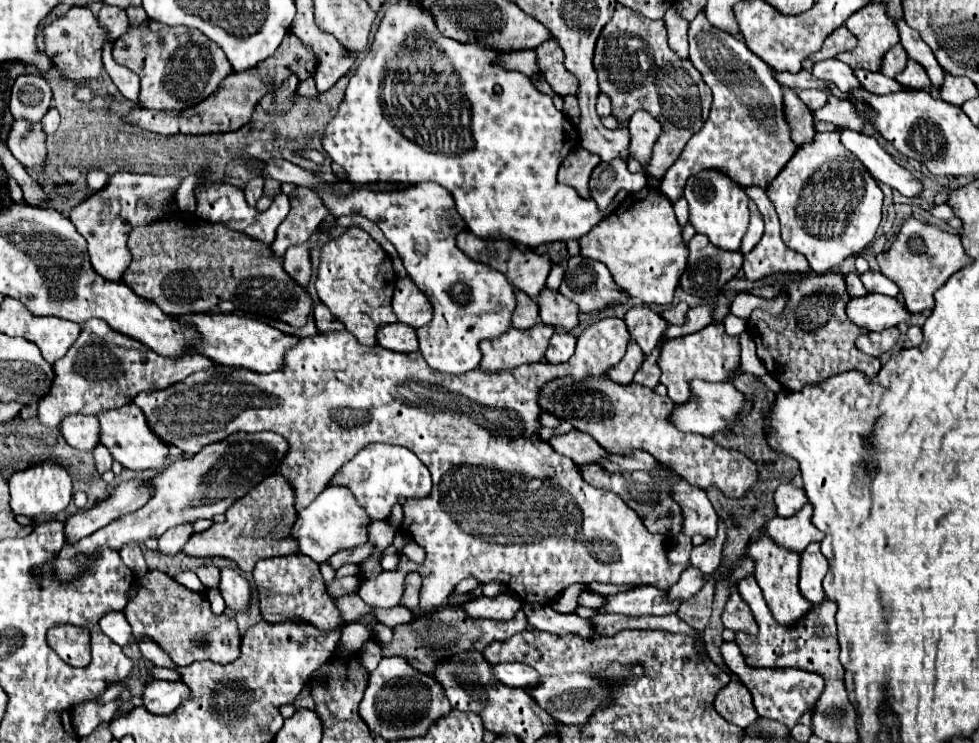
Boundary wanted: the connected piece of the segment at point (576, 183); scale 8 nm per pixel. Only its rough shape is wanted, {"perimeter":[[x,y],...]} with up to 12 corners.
{"perimeter":[[584,147],[572,149],[558,181],[590,197],[588,179],[600,157]]}

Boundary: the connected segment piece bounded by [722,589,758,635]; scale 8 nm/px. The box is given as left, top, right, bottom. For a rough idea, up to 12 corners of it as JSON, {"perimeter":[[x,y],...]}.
{"perimeter":[[736,589],[724,607],[726,629],[756,635],[758,625]]}

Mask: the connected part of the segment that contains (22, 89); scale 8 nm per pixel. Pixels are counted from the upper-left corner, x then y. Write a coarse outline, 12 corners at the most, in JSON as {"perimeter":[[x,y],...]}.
{"perimeter":[[20,75],[12,87],[14,119],[40,121],[52,91],[40,75]]}

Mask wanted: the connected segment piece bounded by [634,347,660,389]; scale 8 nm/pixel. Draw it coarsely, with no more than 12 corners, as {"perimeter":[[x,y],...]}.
{"perimeter":[[658,347],[634,375],[634,383],[656,387],[660,379]]}

